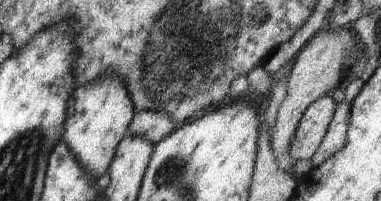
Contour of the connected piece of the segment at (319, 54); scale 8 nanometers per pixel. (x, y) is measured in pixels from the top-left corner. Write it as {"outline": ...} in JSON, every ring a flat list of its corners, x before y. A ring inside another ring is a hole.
{"outline":[[339,27,333,30,320,31,317,36,313,35,313,38,307,41,307,44,292,61,290,78,286,86,286,96,279,107,270,141,278,165,295,180,298,180,299,175,292,174,295,161,288,154,288,150,299,121,305,109,311,106,314,100,321,98,323,95,331,94,332,90,344,84,349,64,354,61,353,58,359,46,353,40,353,33,350,29]]}

